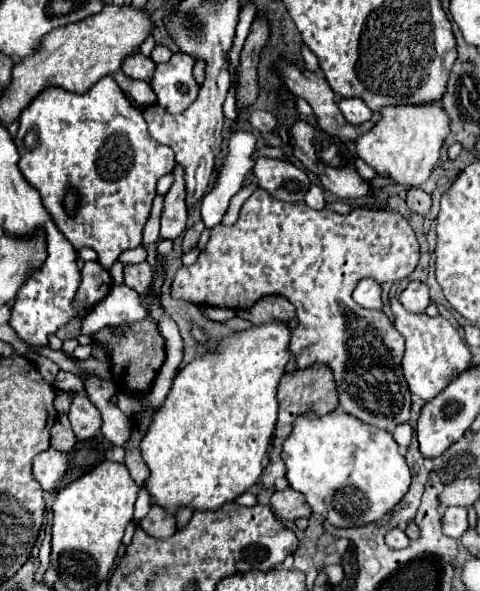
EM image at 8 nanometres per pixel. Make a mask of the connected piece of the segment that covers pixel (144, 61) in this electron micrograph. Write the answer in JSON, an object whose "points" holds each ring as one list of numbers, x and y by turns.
{"points":[[135,53,131,57,127,57,127,61,121,67,129,77,141,79,141,81,151,81,151,75,155,71,155,63,149,57,143,57,141,53]]}

